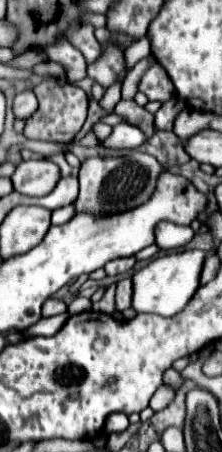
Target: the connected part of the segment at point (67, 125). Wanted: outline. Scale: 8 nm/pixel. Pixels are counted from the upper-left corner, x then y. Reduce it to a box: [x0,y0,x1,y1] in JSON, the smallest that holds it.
[23,76,87,142]

